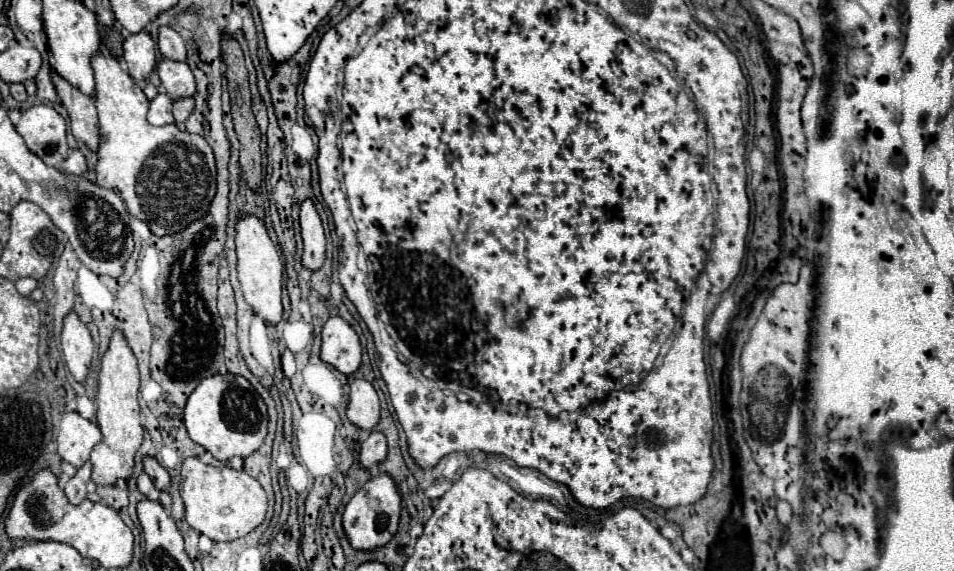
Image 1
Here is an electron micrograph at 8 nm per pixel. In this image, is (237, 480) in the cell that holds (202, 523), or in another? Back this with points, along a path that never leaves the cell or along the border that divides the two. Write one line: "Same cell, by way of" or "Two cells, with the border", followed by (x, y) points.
Same cell, by way of (217, 503)

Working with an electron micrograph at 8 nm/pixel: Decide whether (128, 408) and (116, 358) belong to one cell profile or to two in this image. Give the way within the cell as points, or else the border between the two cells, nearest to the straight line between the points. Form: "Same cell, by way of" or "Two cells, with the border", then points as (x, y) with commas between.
Same cell, by way of (118, 383)

